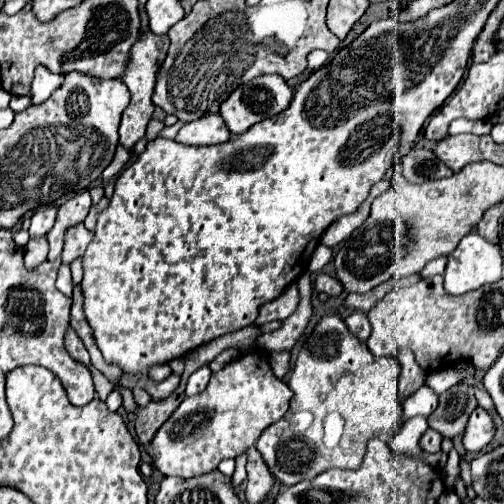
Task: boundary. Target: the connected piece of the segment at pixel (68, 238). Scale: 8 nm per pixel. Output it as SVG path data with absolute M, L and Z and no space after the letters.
M83 224L71 226L65 232L65 246L63 246L63 262L71 264L77 256L83 256L85 248L93 240L93 232L89 232Z

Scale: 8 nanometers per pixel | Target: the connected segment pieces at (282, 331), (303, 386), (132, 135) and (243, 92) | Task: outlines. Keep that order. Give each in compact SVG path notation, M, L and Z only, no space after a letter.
M303 274L297 280L297 286L299 286L301 302L299 302L299 308L295 310L295 314L291 314L279 330L263 334L259 338L259 346L267 352L291 350L297 344L297 340L303 336L303 332L311 320L313 306L311 306L311 278L309 278L309 274Z
M325 316L325 318L321 318L321 322L317 324L317 328L313 330L313 334L307 338L307 342L303 344L303 348L299 350L299 358L297 358L297 362L295 362L295 368L291 370L291 376L289 376L289 382L287 382L287 384L291 386L291 390L295 392L295 396L293 396L293 400L291 400L289 412L287 412L279 422L271 424L271 426L267 428L267 432L261 434L261 440L255 444L257 450L261 452L263 460L267 462L269 470L273 472L273 476L275 476L281 484L293 486L293 484L297 484L297 482L301 482L301 480L313 480L315 476L319 476L321 472L325 472L325 470L329 470L329 468L357 468L357 466L363 462L361 458L365 456L365 452L367 452L367 442L369 442L371 438L389 440L389 438L393 438L393 436L401 430L401 426L403 426L403 400L401 400L399 388L397 388L397 386L399 386L399 372L401 372L401 368L399 368L399 362L397 362L395 358L377 358L377 356L373 356L373 354L369 352L369 348L367 348L365 342L359 342L355 336L349 334L345 322L343 322L339 316Z
M141 34L141 38L135 42L135 46L131 48L131 58L127 62L127 70L125 74L121 76L121 80L125 82L125 86L129 88L131 92L131 102L129 106L125 108L123 112L123 118L121 118L121 126L119 126L119 142L125 150L133 150L135 142L141 140L145 136L145 128L149 124L149 120L153 118L153 110L155 110L155 104L151 100L153 96L153 86L155 86L155 76L157 76L157 70L159 66L163 64L165 60L165 54L167 54L167 48L169 48L169 38L167 36L155 36L155 34Z
M273 74L273 76L257 76L257 78L253 78L251 82L239 86L239 88L223 102L223 106L221 106L221 116L223 116L229 132L233 132L233 134L243 134L243 132L247 132L253 124L257 124L257 122L261 122L261 120L265 120L265 118L271 118L271 116L283 112L283 110L289 106L291 96L293 96L293 92L291 92L291 88L287 86L287 82L285 82L281 76L275 76L275 74Z

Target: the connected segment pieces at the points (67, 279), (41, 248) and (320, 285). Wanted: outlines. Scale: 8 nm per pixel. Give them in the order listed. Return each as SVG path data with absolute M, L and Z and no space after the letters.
M61 264L58 270L58 276L56 280L56 287L60 292L63 292L66 296L72 297L73 282L70 265Z
M35 238L29 240L29 244L24 247L25 268L33 270L47 258L47 240L45 238Z
M317 274L317 278L315 278L315 290L325 292L329 296L337 296L337 294L343 292L343 286L339 284L337 278L333 278L329 274Z

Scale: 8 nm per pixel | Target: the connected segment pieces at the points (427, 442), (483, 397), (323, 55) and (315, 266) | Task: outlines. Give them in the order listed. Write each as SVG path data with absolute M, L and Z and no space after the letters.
M429 428L429 430L423 434L419 446L421 446L425 452L439 452L439 450L441 450L441 440L443 440L443 436L439 436L439 432L435 432L433 428Z
M474 387L474 394L477 398L479 406L487 410L488 412L491 412L494 415L497 415L495 405L489 396L489 394L484 390L480 390L477 387Z
M313 50L307 56L307 68L309 70L317 70L317 68L321 68L325 64L327 58L329 58L329 54L325 50Z
M319 244L317 246L317 250L313 252L313 256L311 256L311 262L309 262L309 272L313 270L313 272L317 272L317 270L321 270L329 260L333 258L333 250L329 248L329 246L325 246L325 244Z

